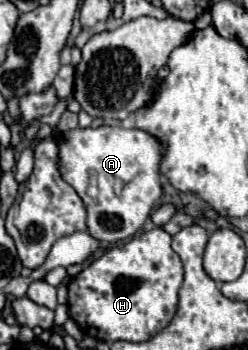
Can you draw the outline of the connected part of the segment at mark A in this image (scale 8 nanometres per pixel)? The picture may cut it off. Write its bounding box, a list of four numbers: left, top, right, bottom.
[58,126,162,244]

